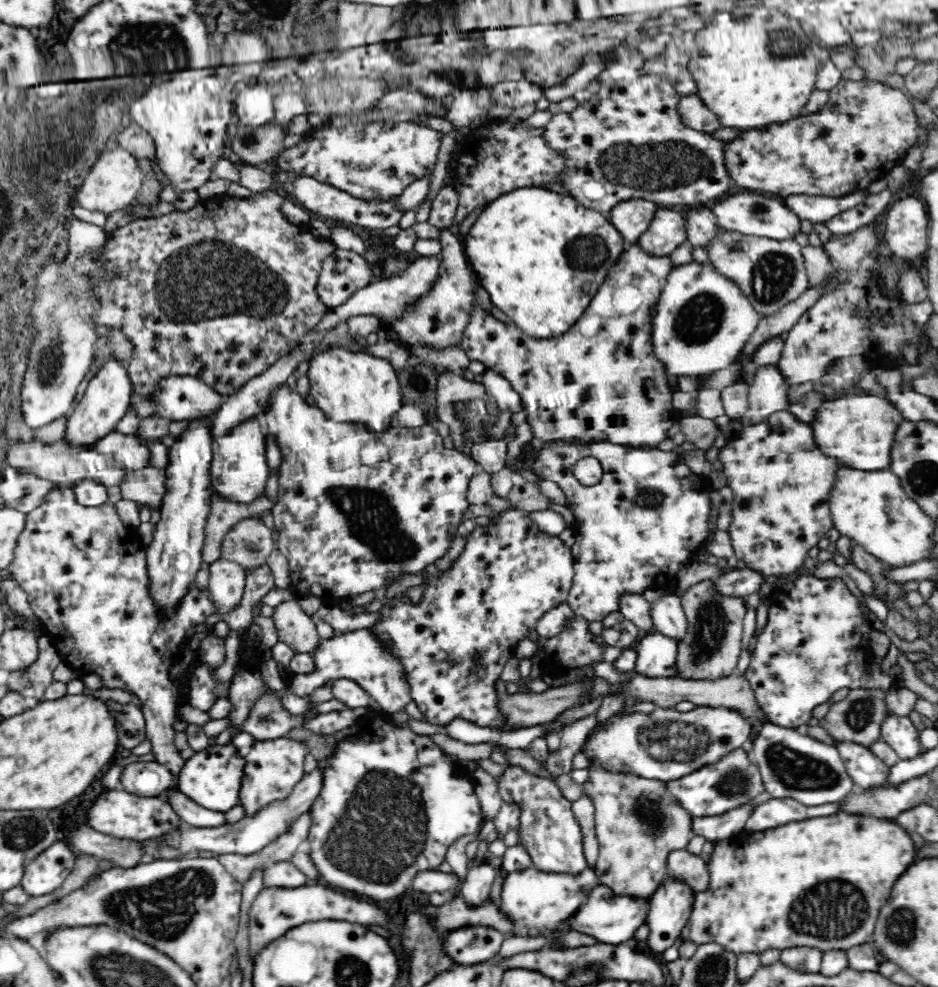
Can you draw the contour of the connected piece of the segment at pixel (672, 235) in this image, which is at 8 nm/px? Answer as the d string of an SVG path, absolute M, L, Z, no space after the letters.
M660 208L654 212L646 232L633 245L648 256L669 256L676 246L686 241L683 216L672 209Z

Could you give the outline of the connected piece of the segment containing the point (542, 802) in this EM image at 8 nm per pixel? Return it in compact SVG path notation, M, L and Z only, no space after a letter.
M508 766L504 773L502 779L497 781L500 795L504 801L514 801L522 807L520 843L531 855L532 863L546 872L582 874L587 863L582 849L580 827L572 814L572 802L564 799L556 784L544 777L530 775L517 766Z

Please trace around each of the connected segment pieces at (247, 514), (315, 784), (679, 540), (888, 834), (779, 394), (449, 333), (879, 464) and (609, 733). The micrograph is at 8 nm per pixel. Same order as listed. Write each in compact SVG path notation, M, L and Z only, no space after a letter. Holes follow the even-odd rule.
M215 491L212 494L210 504L210 515L204 527L204 540L201 550L202 560L210 564L222 556L222 542L224 536L240 520L244 518L259 518L262 511L274 506L264 493L258 496L250 504L238 504L237 502L226 502Z
M317 768L310 775L306 775L294 786L290 796L282 800L273 800L265 807L259 808L253 815L243 815L236 822L227 822L217 827L197 827L194 825L176 825L164 834L150 837L141 841L135 841L142 853L148 855L148 850L160 851L164 848L172 848L178 853L187 854L194 851L211 852L215 856L222 854L254 855L262 851L270 843L286 834L288 829L300 818L302 814L309 812L310 805L322 790L322 775Z
M554 442L554 444L546 444L540 452L540 456L536 458L536 462L532 464L532 471L538 474L542 479L552 480L563 490L567 499L567 507L570 508L576 516L575 525L572 527L576 537L576 541L572 549L572 556L574 559L573 569L574 578L570 588L567 604L574 611L576 616L590 622L600 622L607 614L619 610L619 596L622 591L634 591L642 593L650 588L668 589L676 587L676 571L682 562L692 560L697 551L705 545L708 536L712 534L710 529L710 519L712 518L712 498L709 491L711 488L708 485L707 479L703 475L697 475L690 470L690 467L681 463L681 458L673 449L670 451L661 450L658 447L626 447L618 444L610 444L609 442L596 442L596 444L562 444L561 442ZM592 457L599 460L601 464L603 475L598 484L594 486L584 486L574 475L574 466L578 460L582 458Z
M838 812L832 818L792 821L788 823L788 826L767 828L755 833L740 832L735 836L730 836L715 843L712 859L707 865L708 871L710 871L710 888L708 888L708 892L696 892L694 910L690 914L687 926L683 928L680 934L681 938L682 940L692 939L698 944L715 940L722 947L728 948L728 950L737 955L743 952L760 954L769 946L780 948L781 950L792 947L812 947L820 949L824 953L830 949L848 950L856 946L856 944L871 942L868 940L868 936L874 932L874 926L876 926L876 920L878 920L878 912L886 906L886 902L890 898L890 892L892 892L896 880L902 876L902 872L906 872L906 868L910 868L910 864L914 864L918 860L916 854L918 854L918 848L916 848L912 836L902 826L898 826L898 822L886 820L886 818L874 818L870 814Z
M776 366L760 368L754 384L749 386L749 407L741 416L743 428L760 424L773 412L788 408L786 392L789 386Z
M442 229L441 244L443 247L443 260L439 266L439 278L434 288L427 292L416 307L400 320L390 322L390 327L398 334L404 344L412 346L416 343L430 343L436 347L459 345L462 331L470 318L470 310L474 304L474 278L464 258L464 246L462 238L458 240L455 229Z
M845 394L845 396L837 397L833 401L824 402L824 406L818 410L811 425L814 429L813 435L816 444L826 456L837 459L840 464L848 468L878 472L878 470L889 469L894 438L896 438L896 432L904 420L902 412L888 397L871 394L850 394L850 396Z
M697 706L690 712L676 712L674 708L655 708L650 715L632 714L629 716L621 716L616 714L611 718L611 724L604 727L596 727L590 734L593 738L586 740L582 751L590 755L590 764L592 760L599 760L602 767L608 770L632 771L636 776L650 780L662 780L670 782L681 780L684 776L689 776L691 772L696 772L700 768L708 764L716 764L723 760L732 752L738 751L746 747L749 736L753 728L751 718L744 717L736 709L717 706Z

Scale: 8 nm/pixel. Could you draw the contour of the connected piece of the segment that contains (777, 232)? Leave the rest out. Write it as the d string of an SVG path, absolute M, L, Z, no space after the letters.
M738 189L736 192L718 199L710 208L714 212L718 226L728 231L740 232L747 236L771 238L771 240L793 239L801 232L800 217L795 215L785 201L774 193Z

